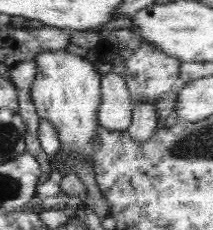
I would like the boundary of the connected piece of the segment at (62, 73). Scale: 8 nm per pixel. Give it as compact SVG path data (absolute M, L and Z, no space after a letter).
M65 48L36 51L32 61L36 64L36 78L31 84L31 93L40 119L55 125L61 143L69 143L89 155L88 139L94 133L94 119L101 102L100 64L88 56L69 53Z

